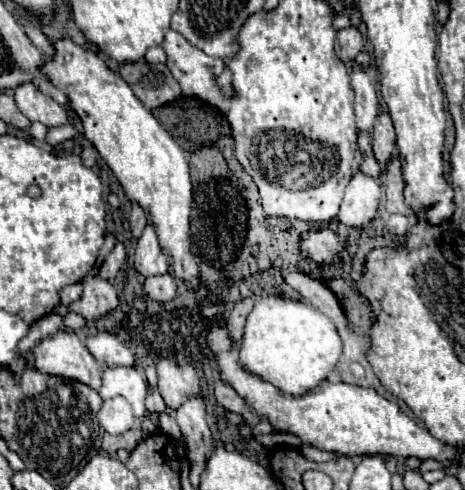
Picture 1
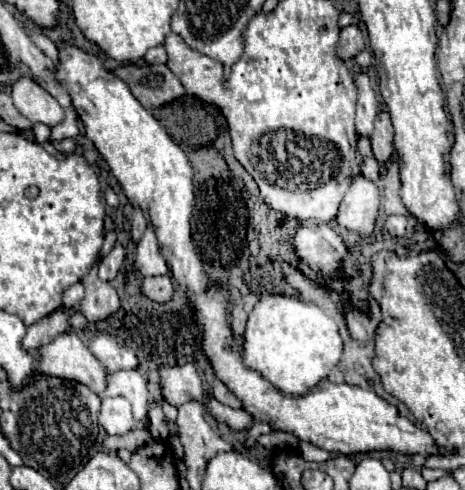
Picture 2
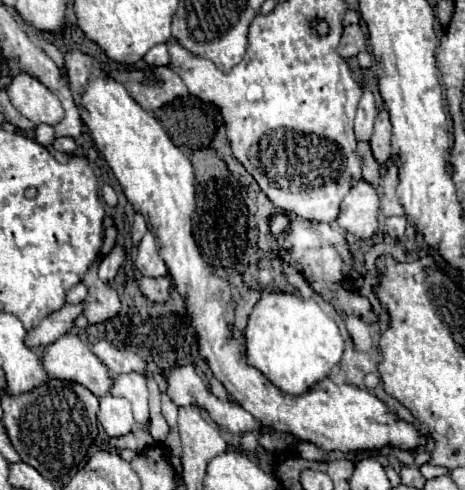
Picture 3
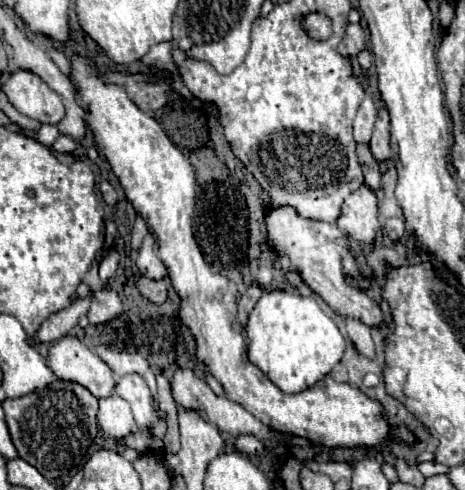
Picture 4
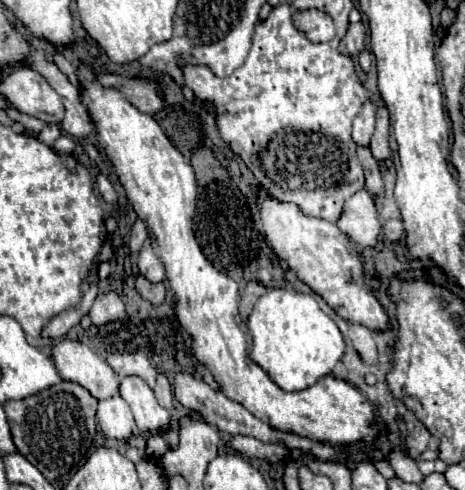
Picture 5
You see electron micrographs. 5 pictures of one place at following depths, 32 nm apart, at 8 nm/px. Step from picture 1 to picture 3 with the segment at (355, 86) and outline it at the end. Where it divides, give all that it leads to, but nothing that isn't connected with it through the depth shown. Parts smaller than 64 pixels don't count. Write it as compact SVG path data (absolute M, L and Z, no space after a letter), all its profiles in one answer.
M362 80L362 98L360 98L356 120L354 120L354 132L356 132L358 140L368 140L372 136L376 114L378 114L378 110L376 110L374 94L366 86L366 80Z

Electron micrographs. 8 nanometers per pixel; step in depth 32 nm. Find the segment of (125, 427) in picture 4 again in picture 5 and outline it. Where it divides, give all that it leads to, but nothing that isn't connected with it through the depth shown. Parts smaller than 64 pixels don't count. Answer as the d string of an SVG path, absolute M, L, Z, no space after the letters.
M120 396L98 402L98 424L106 438L126 440L134 432L132 412L126 400L122 400Z

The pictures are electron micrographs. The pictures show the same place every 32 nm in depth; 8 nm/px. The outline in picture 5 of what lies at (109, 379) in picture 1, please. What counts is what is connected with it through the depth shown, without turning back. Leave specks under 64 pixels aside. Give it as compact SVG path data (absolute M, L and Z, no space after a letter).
M126 376L120 380L118 392L130 404L134 420L142 432L156 432L160 426L168 428L172 416L156 402L154 392L144 380L138 376Z

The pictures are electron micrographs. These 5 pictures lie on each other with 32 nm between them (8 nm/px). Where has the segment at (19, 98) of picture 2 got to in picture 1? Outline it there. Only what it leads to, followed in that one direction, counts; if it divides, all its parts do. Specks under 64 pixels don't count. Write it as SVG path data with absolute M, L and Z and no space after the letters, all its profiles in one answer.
M32 84L18 86L14 90L14 94L16 94L18 108L30 122L42 122L48 128L68 124L66 110L58 102L54 102L52 98L48 98L40 90L36 90Z

